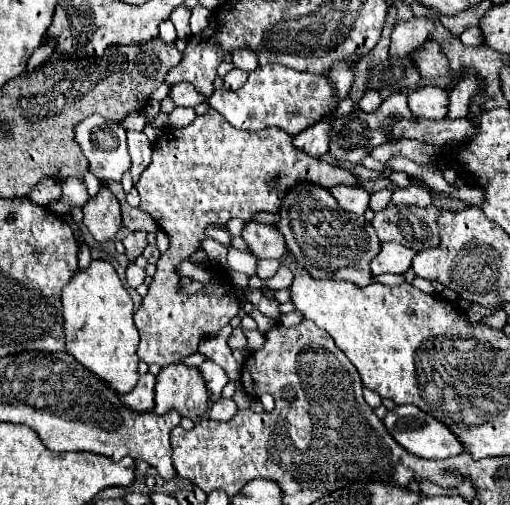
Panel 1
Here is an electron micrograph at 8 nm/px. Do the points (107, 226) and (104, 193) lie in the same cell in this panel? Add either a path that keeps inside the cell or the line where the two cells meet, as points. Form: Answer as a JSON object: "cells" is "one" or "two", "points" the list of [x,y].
{"cells":"one","points":[[100,225]]}

